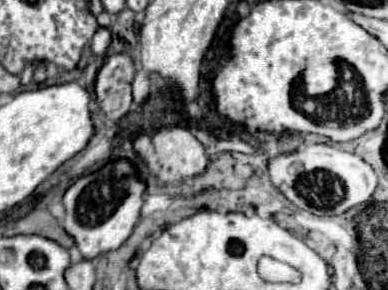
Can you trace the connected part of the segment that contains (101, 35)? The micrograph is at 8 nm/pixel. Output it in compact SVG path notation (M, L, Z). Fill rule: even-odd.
M99 28L93 36L93 42L91 42L91 54L93 56L105 54L109 44L111 44L111 28Z

